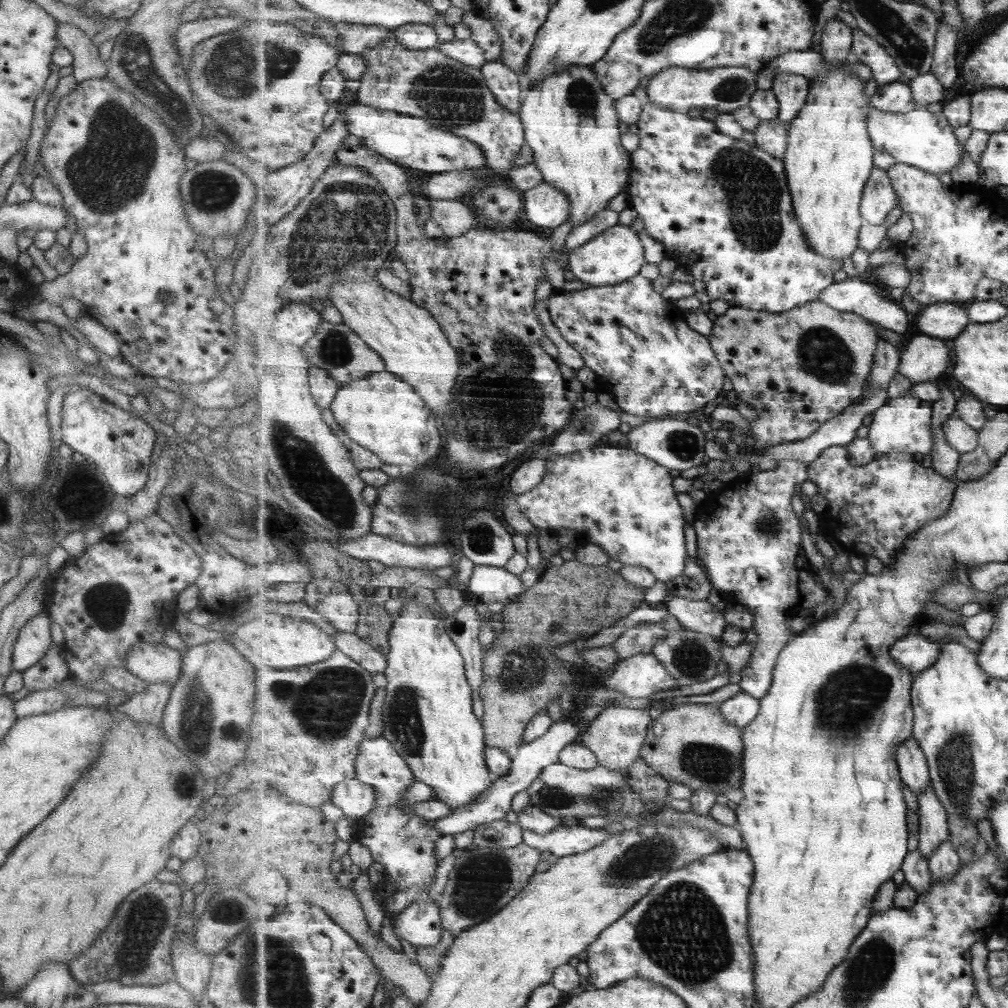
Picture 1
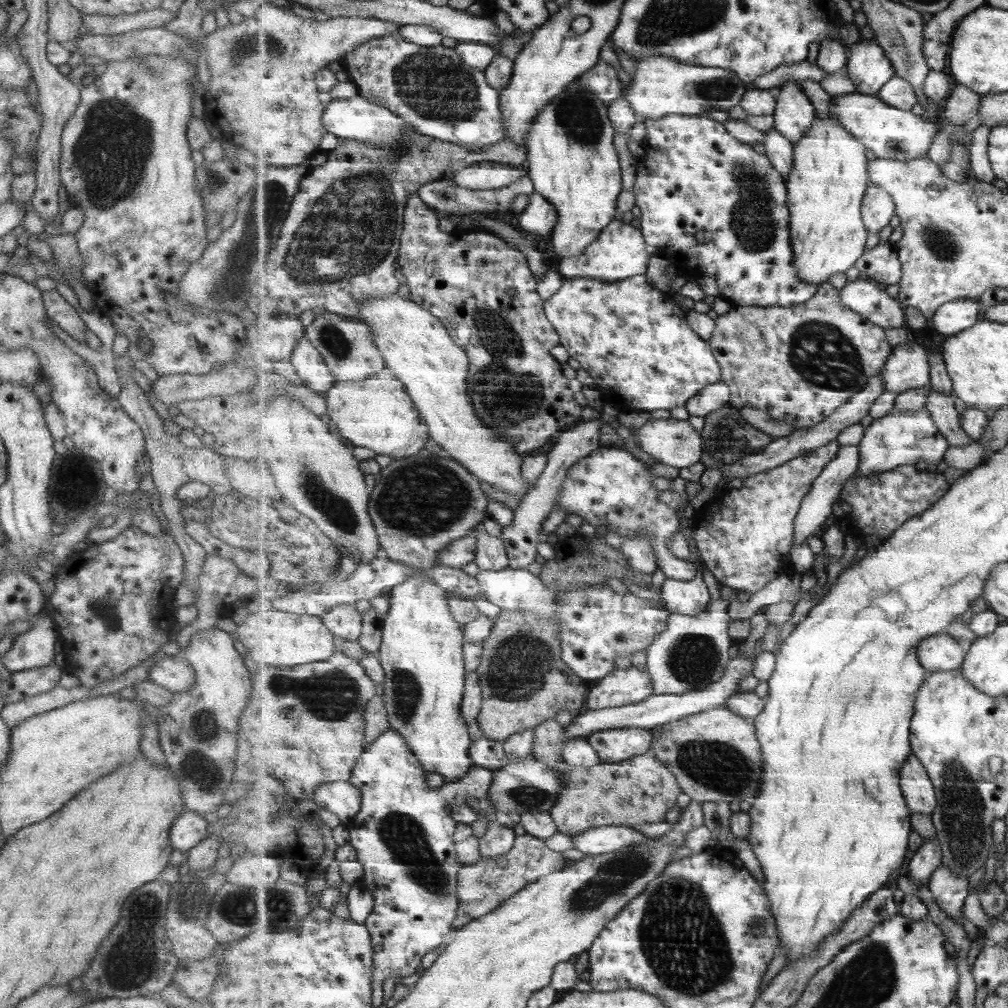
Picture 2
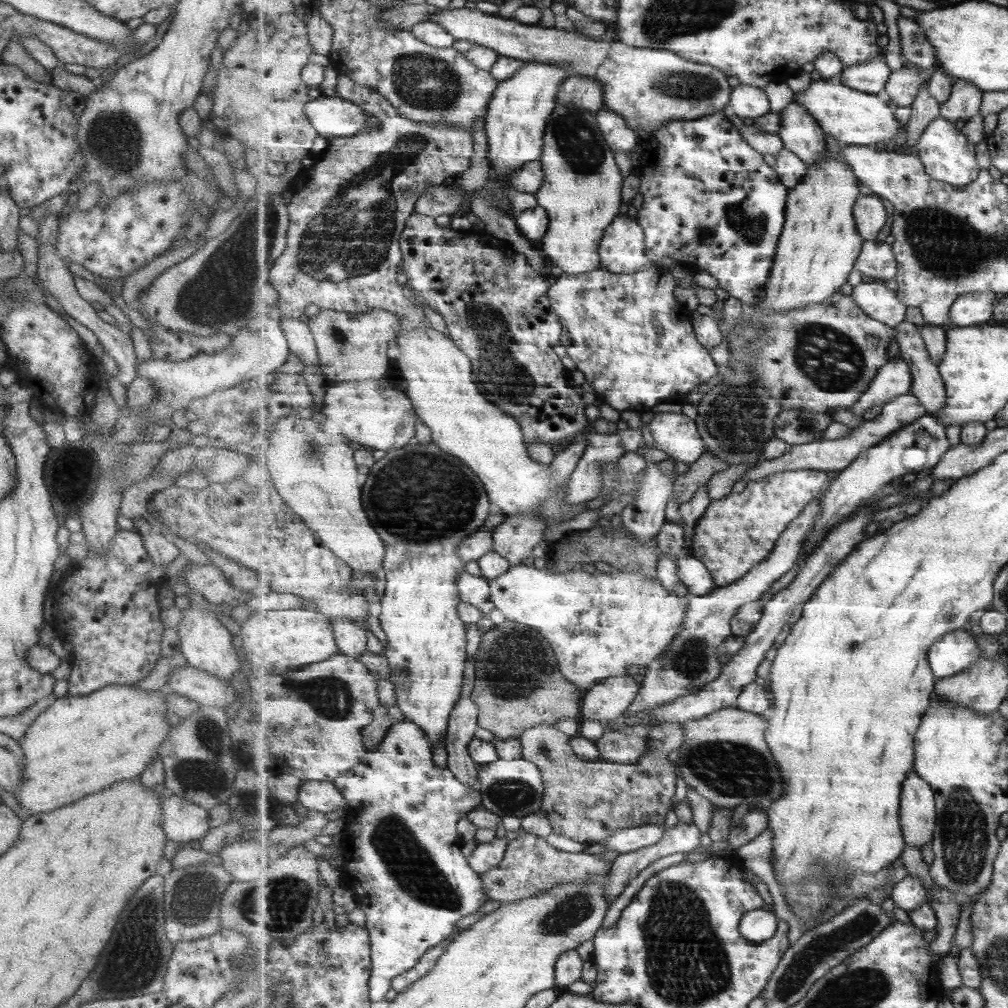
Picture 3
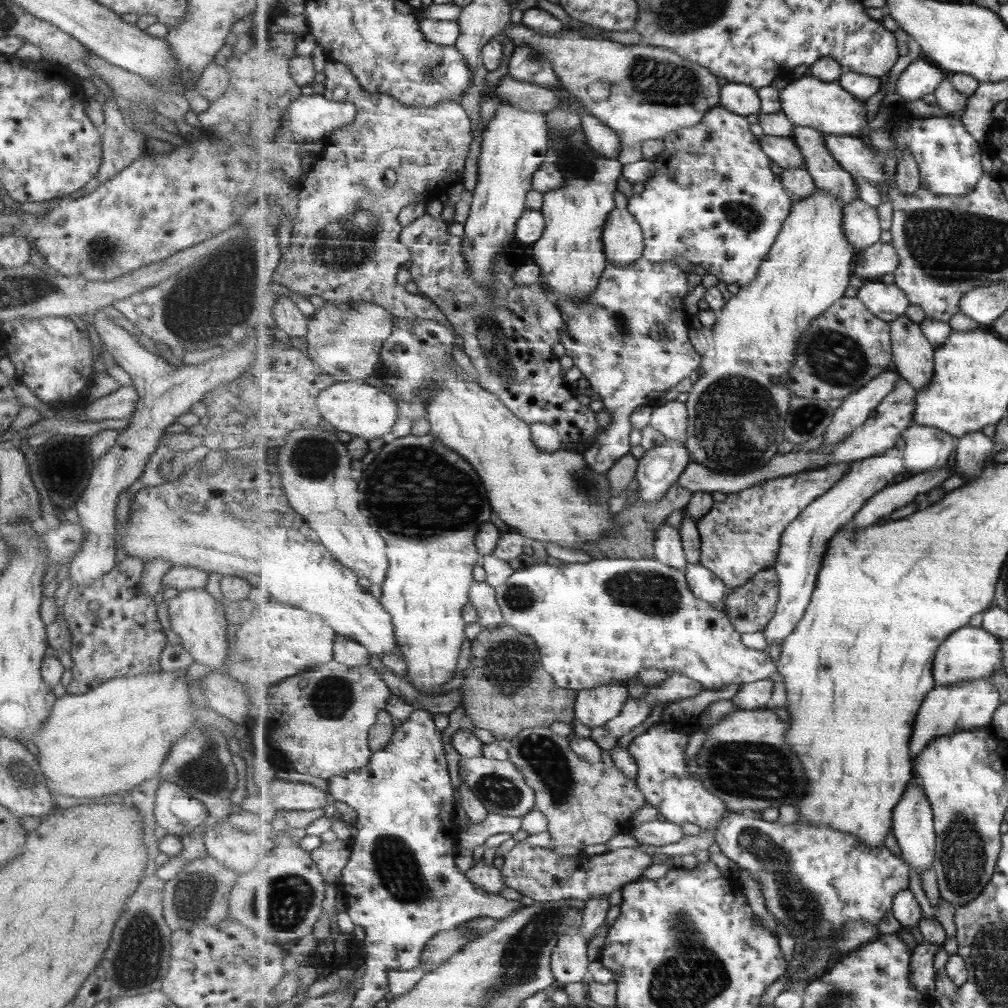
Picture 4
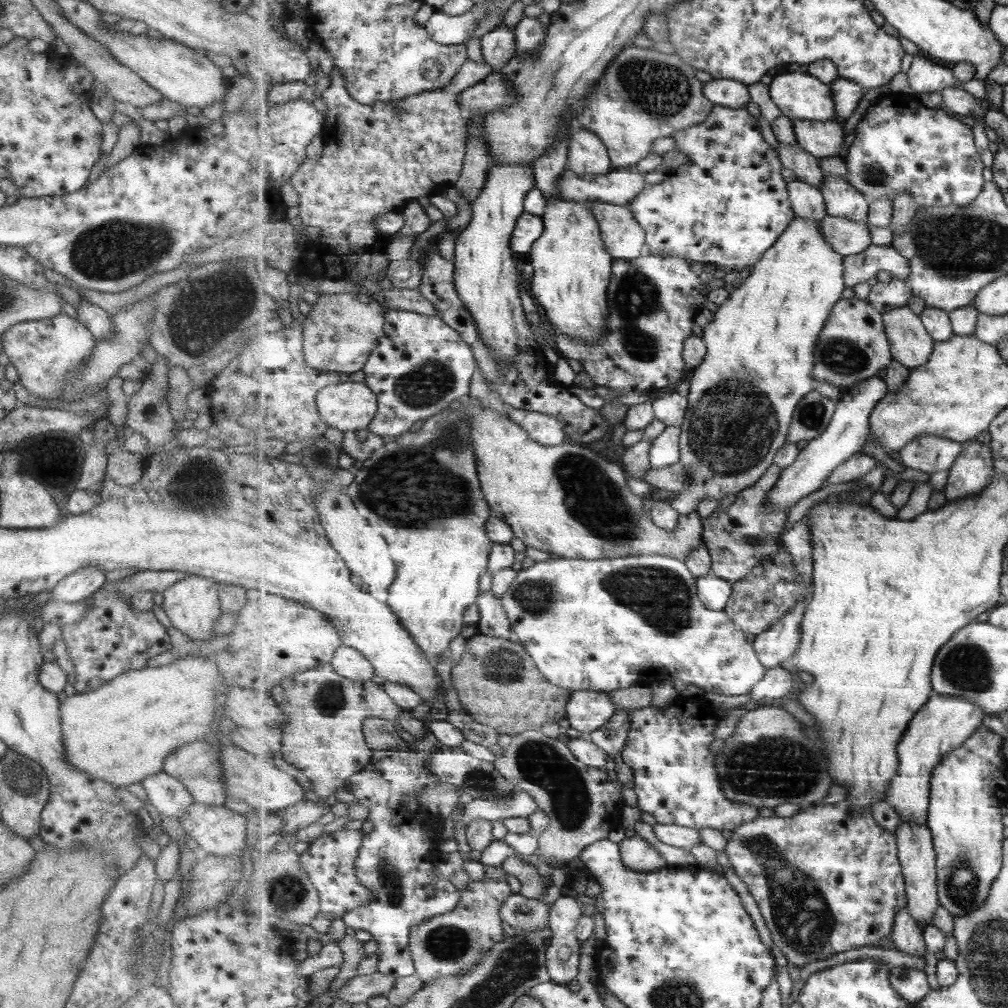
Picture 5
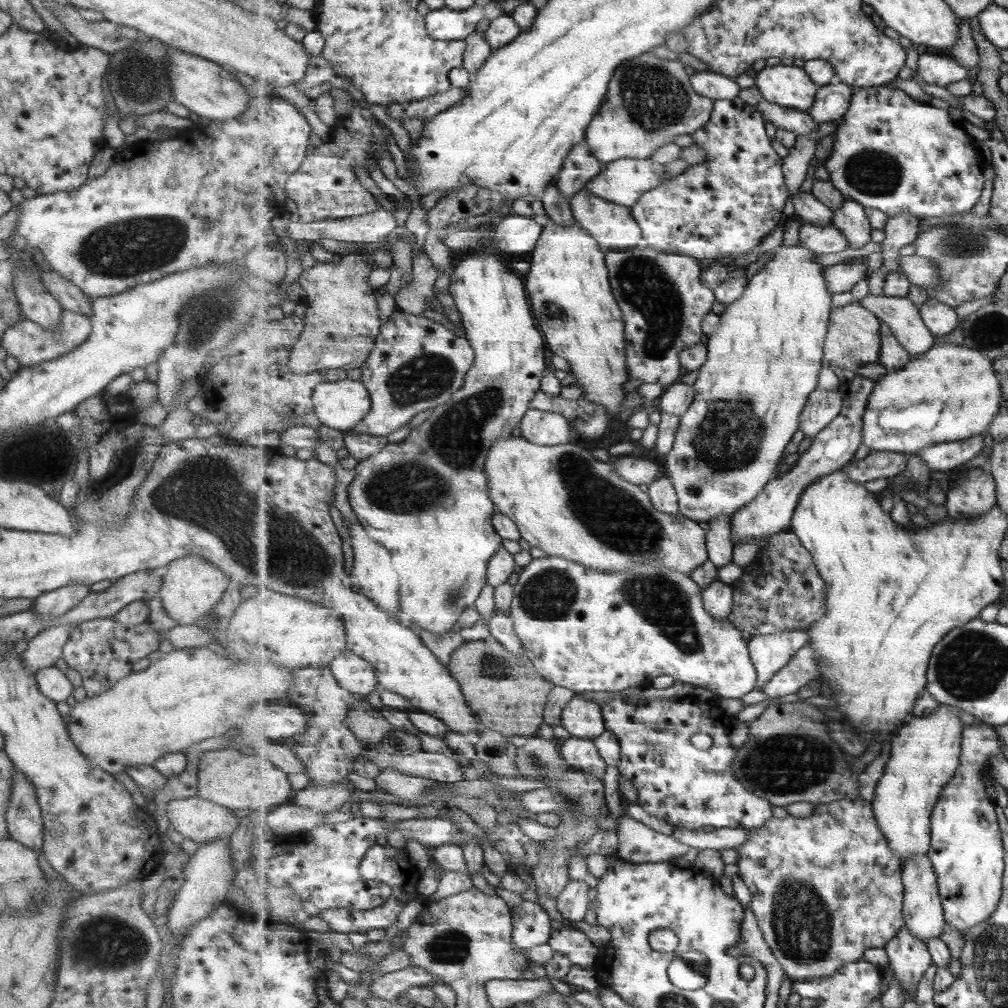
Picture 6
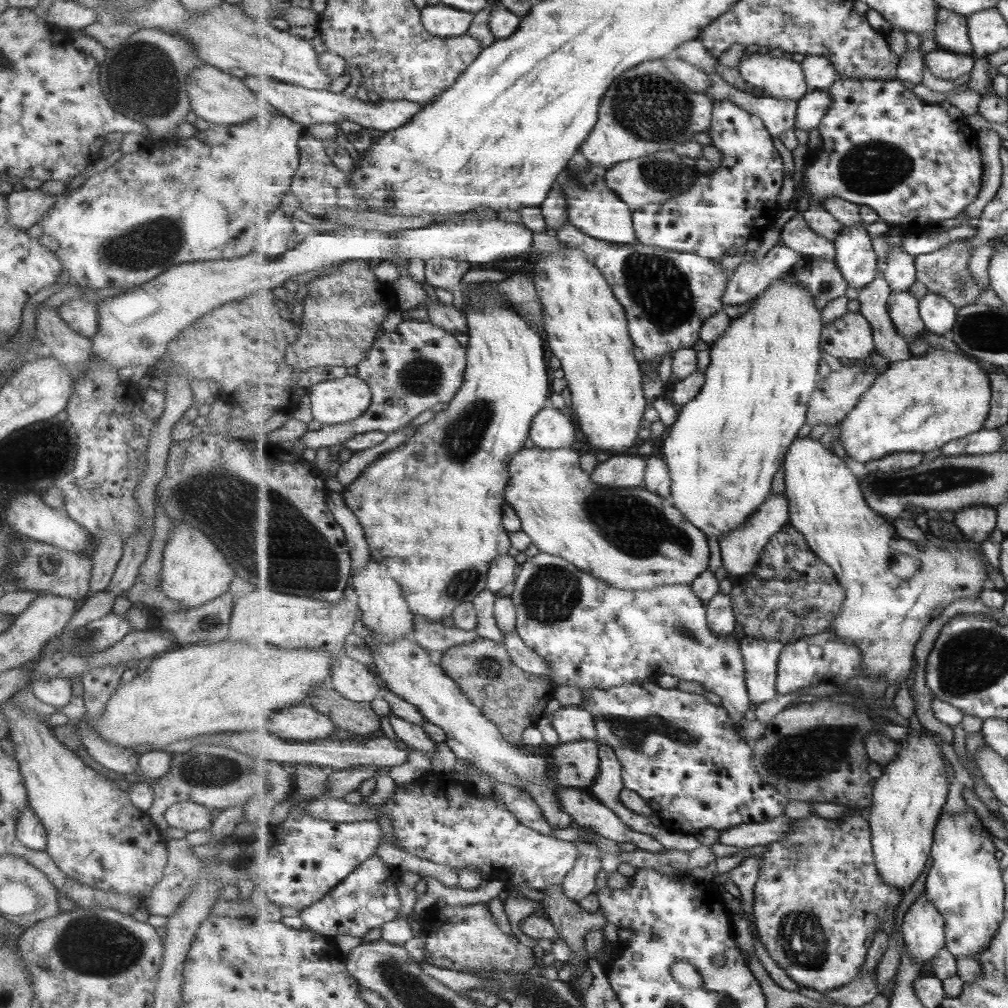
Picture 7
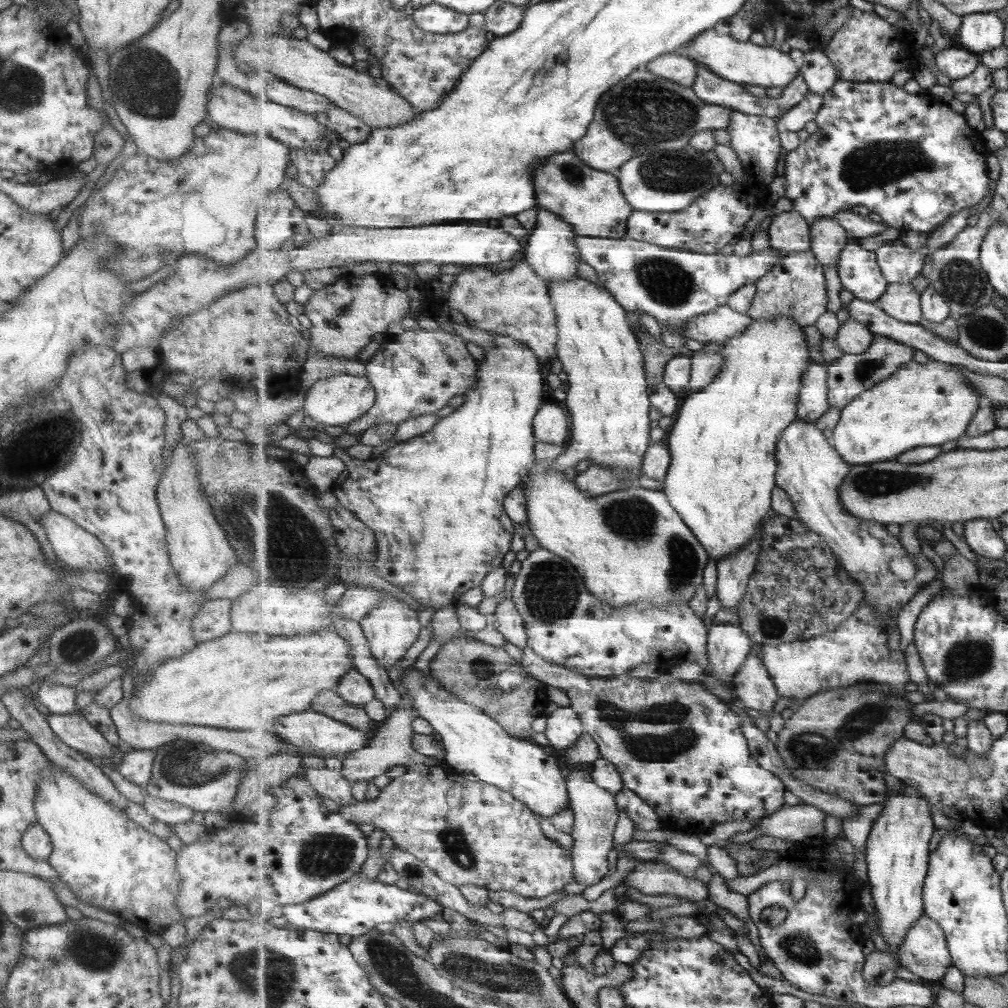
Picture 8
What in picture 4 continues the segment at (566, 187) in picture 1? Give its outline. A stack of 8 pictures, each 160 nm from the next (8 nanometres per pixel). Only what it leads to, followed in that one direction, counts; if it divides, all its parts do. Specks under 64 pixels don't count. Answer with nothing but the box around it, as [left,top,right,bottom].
[532,127,624,298]

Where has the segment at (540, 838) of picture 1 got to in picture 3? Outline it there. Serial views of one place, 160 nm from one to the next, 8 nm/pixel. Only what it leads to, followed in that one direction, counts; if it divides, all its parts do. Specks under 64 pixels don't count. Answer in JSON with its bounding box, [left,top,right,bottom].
[601,824,666,854]

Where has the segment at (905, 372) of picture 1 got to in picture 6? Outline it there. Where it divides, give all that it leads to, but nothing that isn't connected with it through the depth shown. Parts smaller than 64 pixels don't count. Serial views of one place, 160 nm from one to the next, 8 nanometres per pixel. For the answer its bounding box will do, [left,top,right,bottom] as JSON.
[732,374,877,546]

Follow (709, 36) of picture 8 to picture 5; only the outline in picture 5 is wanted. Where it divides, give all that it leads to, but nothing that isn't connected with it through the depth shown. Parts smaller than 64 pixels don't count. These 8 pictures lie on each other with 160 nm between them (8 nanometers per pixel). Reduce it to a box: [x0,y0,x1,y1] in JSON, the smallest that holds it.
[767,69,837,122]

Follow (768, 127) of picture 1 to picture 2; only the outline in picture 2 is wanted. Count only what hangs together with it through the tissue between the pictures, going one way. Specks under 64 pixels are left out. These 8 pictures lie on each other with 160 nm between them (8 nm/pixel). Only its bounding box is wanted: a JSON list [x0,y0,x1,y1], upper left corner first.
[764,128,796,180]

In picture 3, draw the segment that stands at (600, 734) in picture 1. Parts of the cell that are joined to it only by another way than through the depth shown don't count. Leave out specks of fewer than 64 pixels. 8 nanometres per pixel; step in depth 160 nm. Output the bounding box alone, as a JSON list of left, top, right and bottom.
[595,730,648,765]

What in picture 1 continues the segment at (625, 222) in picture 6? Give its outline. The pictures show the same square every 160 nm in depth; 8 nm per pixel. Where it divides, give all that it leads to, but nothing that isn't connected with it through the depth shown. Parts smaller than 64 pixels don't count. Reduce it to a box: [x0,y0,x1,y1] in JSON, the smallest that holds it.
[568,224,645,286]

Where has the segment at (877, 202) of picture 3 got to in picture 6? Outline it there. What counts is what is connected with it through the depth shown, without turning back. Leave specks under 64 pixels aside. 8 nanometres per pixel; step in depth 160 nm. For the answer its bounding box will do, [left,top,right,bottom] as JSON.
[800,222,851,255]

